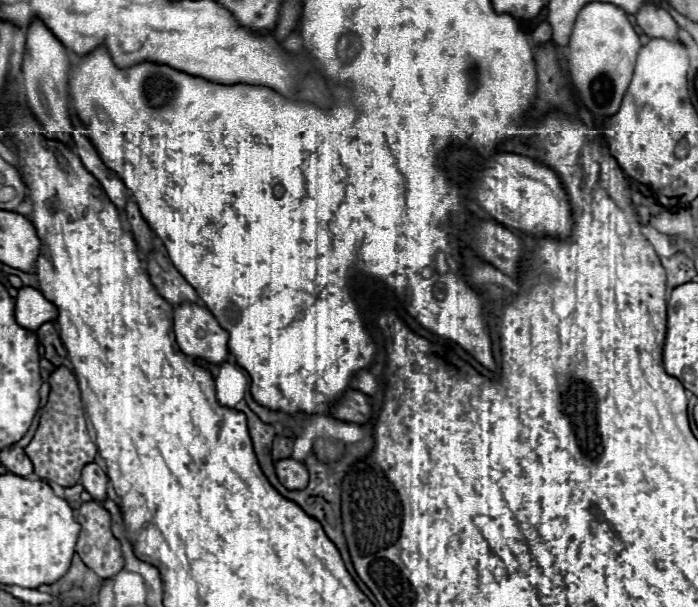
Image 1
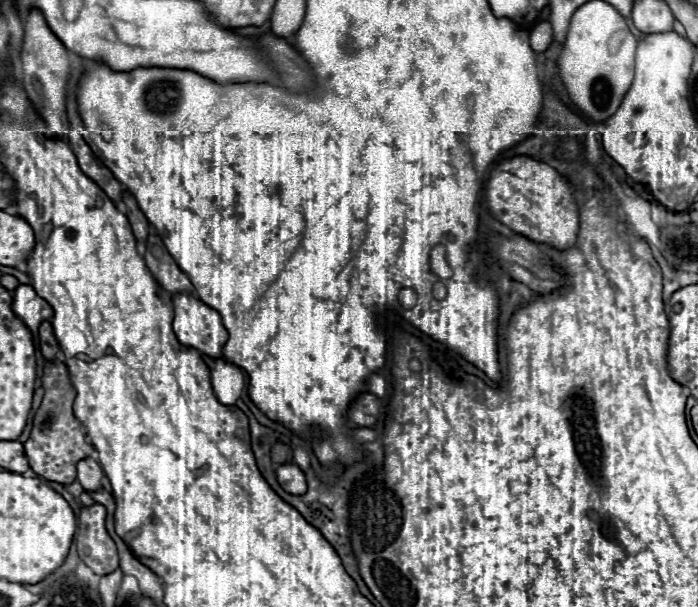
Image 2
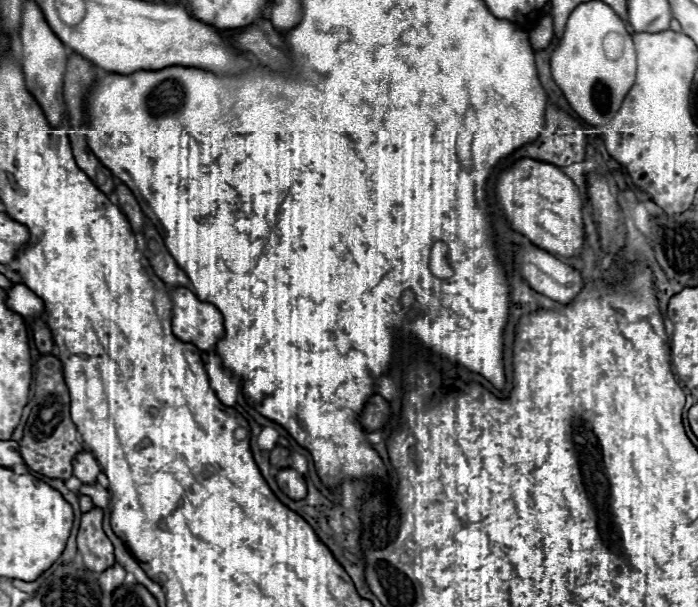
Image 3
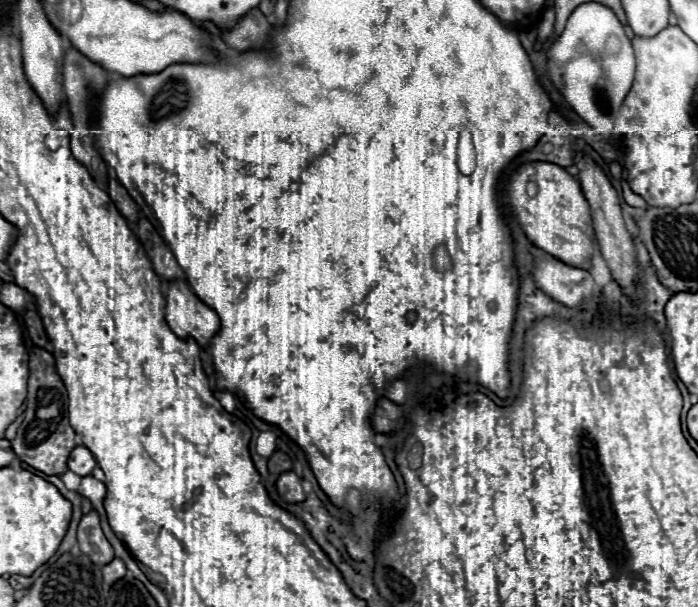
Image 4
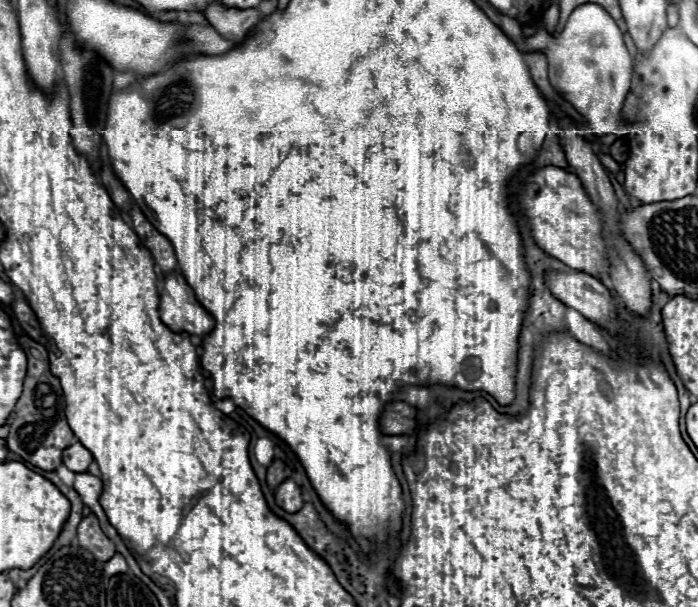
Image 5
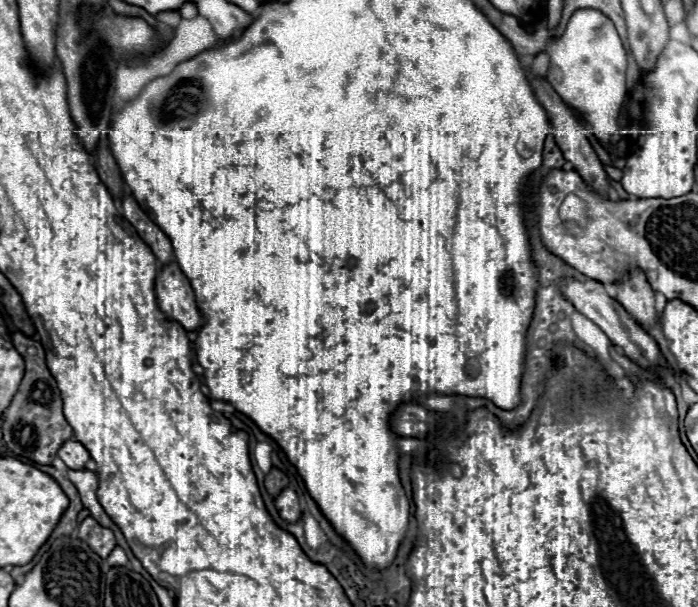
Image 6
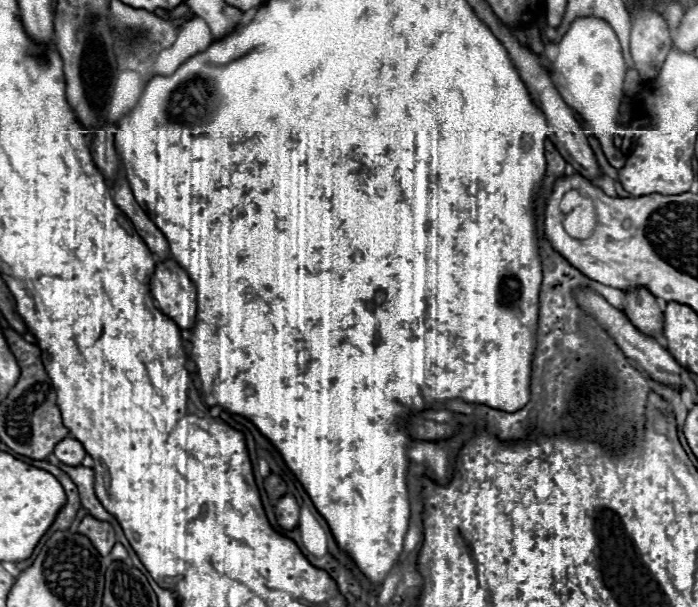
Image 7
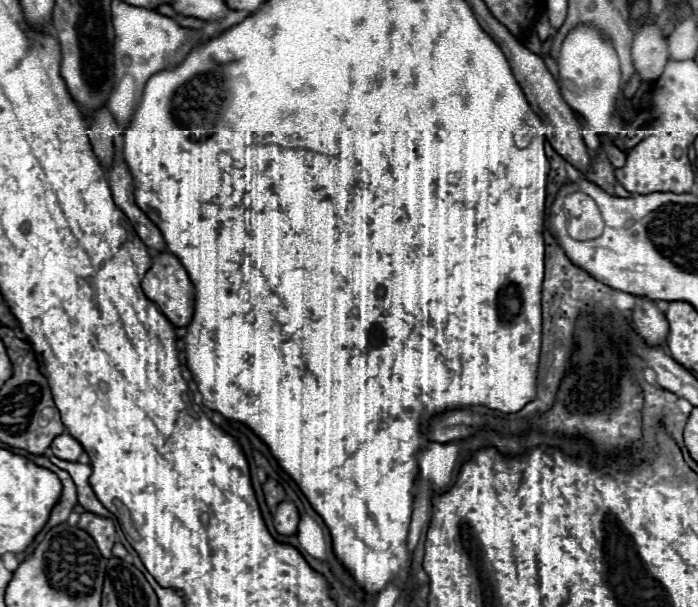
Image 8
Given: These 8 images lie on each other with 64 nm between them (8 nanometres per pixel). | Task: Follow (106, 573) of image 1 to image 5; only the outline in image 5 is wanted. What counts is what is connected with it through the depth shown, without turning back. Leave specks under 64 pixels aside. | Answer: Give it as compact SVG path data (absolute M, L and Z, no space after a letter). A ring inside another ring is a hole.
M94 514L86 516L80 522L80 526L78 526L78 540L80 540L82 548L90 550L102 562L110 560L116 554L114 542L102 532L102 528L98 526L98 520L96 520Z

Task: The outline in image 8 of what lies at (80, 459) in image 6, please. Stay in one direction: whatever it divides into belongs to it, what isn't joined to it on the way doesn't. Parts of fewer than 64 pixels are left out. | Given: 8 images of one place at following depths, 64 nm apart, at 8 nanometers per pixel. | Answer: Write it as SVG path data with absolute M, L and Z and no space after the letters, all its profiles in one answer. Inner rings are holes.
M62 434L62 436L56 436L50 444L50 450L56 458L60 460L70 460L70 462L76 462L78 456L82 454L82 446L78 444L78 440L74 440L70 434Z

